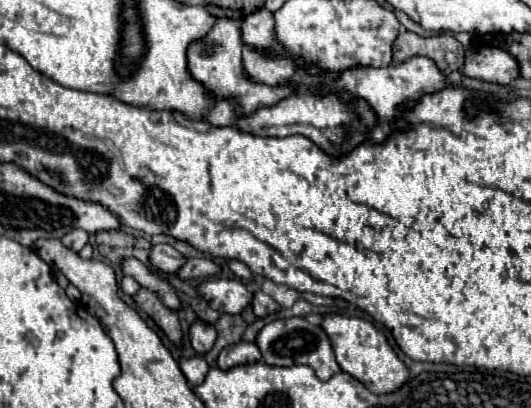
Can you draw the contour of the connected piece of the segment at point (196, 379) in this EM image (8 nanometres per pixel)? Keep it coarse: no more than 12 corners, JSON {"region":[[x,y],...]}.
{"region":[[204,357],[182,359],[180,369],[190,385],[200,385],[210,371]]}

